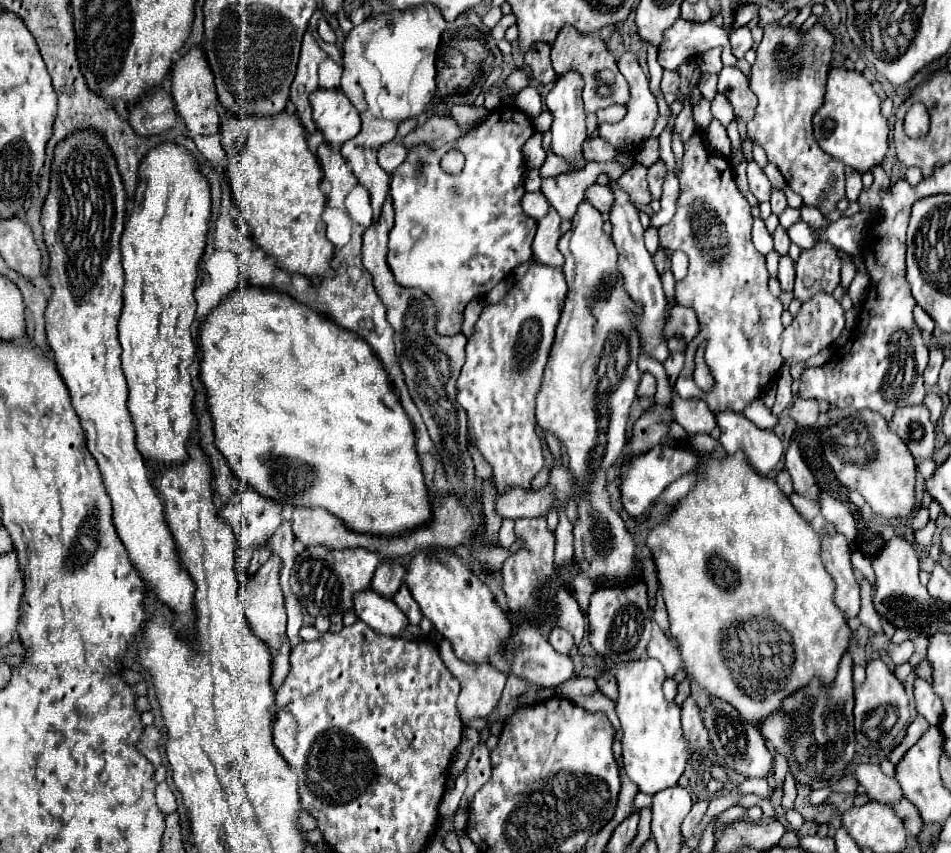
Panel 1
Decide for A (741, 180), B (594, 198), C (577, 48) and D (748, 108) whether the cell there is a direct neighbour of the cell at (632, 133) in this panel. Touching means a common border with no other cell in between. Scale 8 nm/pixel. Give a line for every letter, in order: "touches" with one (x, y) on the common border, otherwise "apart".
A: apart
B: apart
C: touches (626, 81)
D: apart

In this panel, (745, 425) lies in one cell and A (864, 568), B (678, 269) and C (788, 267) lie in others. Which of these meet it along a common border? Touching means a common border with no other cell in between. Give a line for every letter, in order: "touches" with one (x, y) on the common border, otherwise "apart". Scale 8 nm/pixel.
A: apart
B: apart
C: apart

